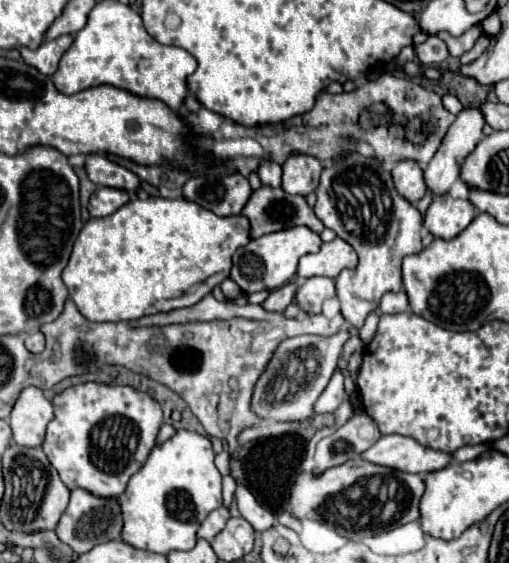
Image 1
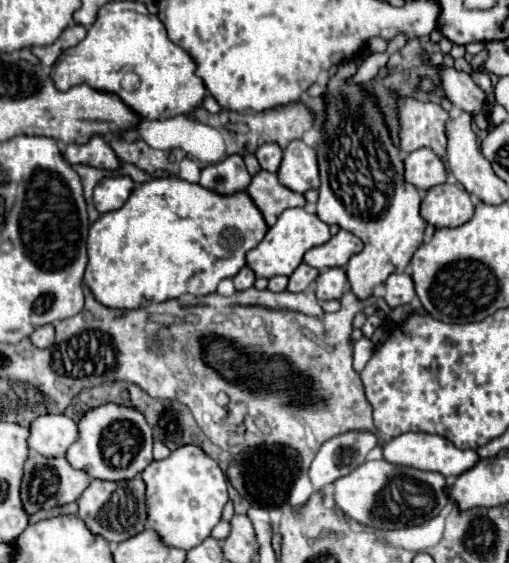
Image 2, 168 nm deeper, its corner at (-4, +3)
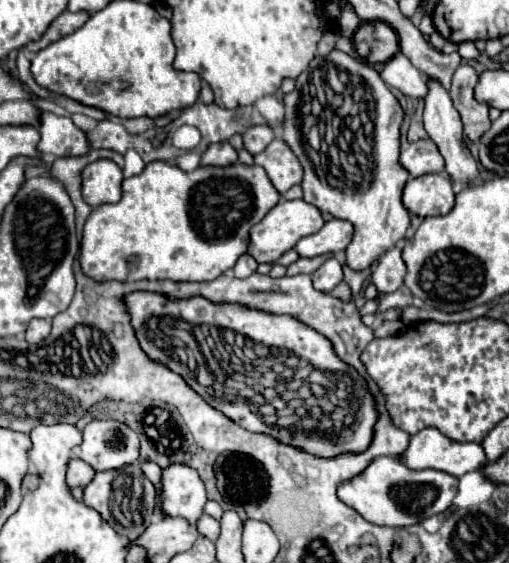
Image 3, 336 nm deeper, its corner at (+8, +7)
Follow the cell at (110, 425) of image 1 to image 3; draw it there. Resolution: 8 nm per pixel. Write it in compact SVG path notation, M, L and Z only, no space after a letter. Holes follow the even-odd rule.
M92 420L82 430L82 444L72 452L96 472L114 470L138 460L140 440L126 424L116 420Z

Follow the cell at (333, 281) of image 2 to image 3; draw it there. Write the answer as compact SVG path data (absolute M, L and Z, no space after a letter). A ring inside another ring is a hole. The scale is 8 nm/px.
M328 258L314 274L312 284L320 292L332 292L342 282L342 266L336 258Z

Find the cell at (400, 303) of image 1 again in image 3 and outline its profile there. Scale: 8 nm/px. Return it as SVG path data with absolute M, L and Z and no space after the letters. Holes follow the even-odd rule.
M392 248L380 258L378 266L374 268L372 284L378 288L380 294L388 294L396 292L402 286L404 276L406 276L406 264L400 256L400 250Z

